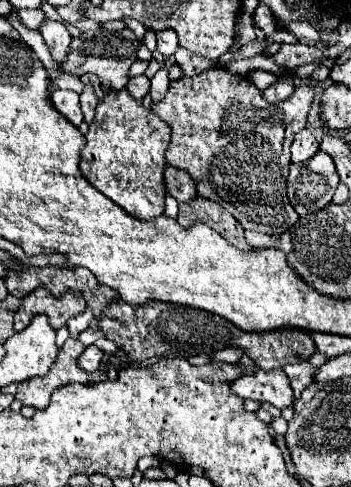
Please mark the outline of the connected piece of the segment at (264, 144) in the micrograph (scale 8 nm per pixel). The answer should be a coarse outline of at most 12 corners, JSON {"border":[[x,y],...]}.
{"border":[[225,69],[151,111],[167,163],[243,229],[299,219],[285,191],[313,89],[267,103]]}

